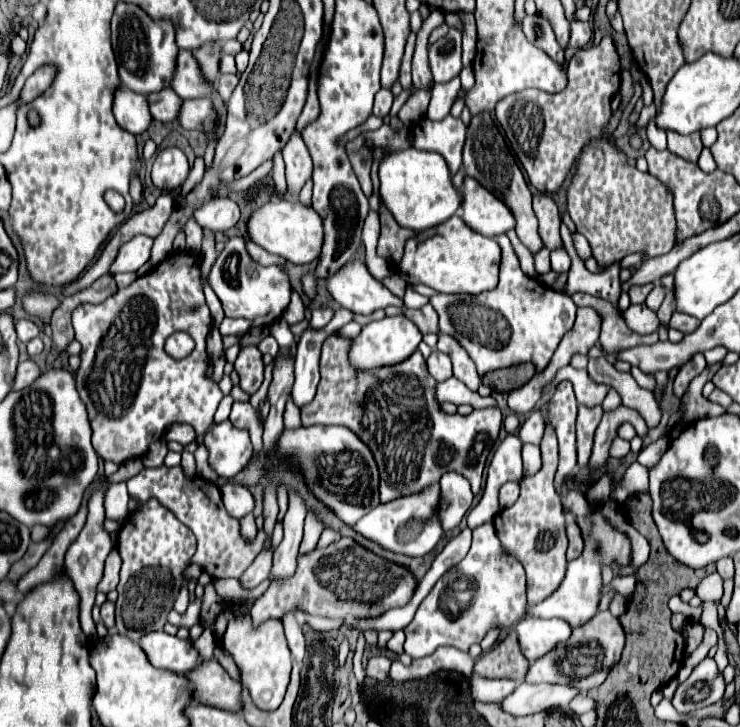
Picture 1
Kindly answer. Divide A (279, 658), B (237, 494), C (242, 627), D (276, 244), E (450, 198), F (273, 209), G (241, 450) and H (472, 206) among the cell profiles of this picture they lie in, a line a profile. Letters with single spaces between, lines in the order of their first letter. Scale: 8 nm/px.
A C
B
D F
E
G
H

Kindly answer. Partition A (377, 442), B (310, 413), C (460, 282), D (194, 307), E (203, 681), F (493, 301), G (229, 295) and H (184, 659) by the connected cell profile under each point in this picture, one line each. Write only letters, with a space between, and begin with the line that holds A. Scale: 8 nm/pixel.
A B
C
D
E
F
G
H

